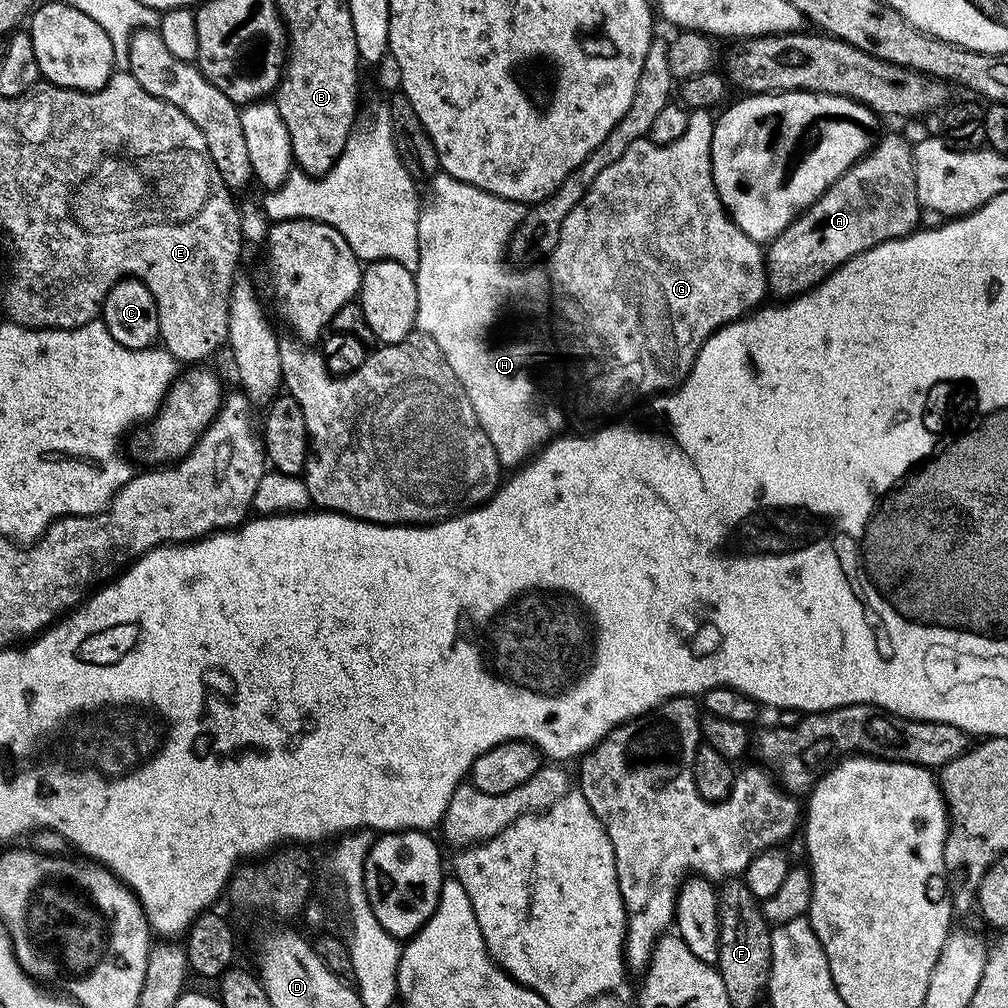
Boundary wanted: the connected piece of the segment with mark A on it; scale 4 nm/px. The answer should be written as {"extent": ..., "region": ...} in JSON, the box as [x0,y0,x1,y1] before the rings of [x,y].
{"extent":[766,136,922,298],"region":[[[884,136],[877,144],[875,141],[861,160],[854,162],[854,166],[850,166],[850,170],[846,170],[842,178],[833,182],[790,226],[786,226],[786,230],[782,230],[782,234],[770,241],[766,248],[766,267],[768,291],[773,297],[791,298],[809,292],[847,260],[853,260],[858,254],[882,242],[911,236],[921,227],[922,209],[916,193],[912,150],[913,145],[907,144],[900,136]]]}

